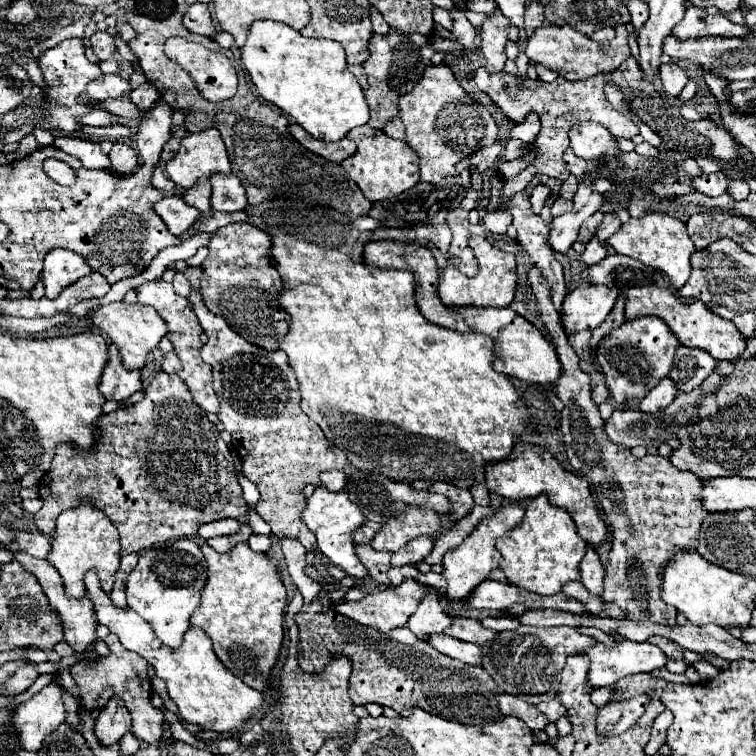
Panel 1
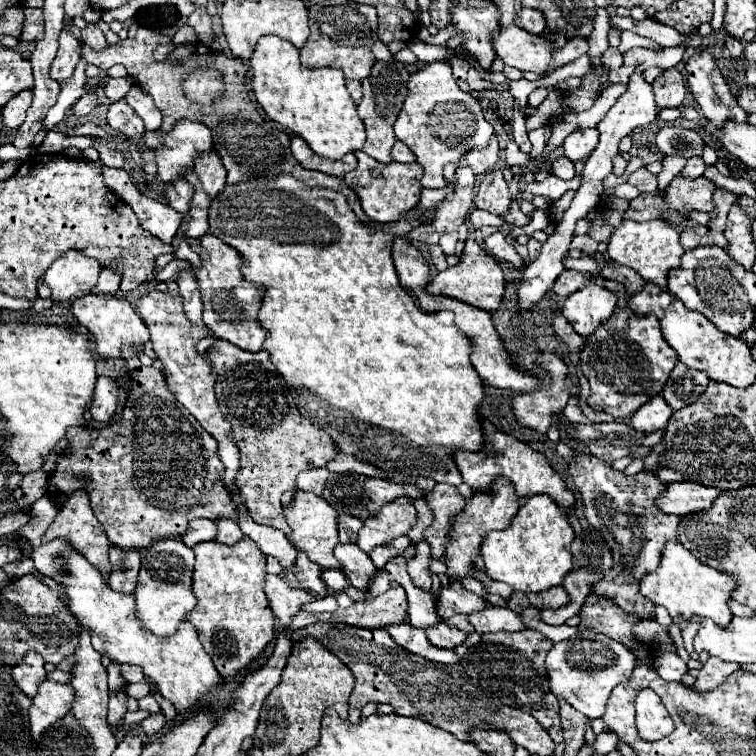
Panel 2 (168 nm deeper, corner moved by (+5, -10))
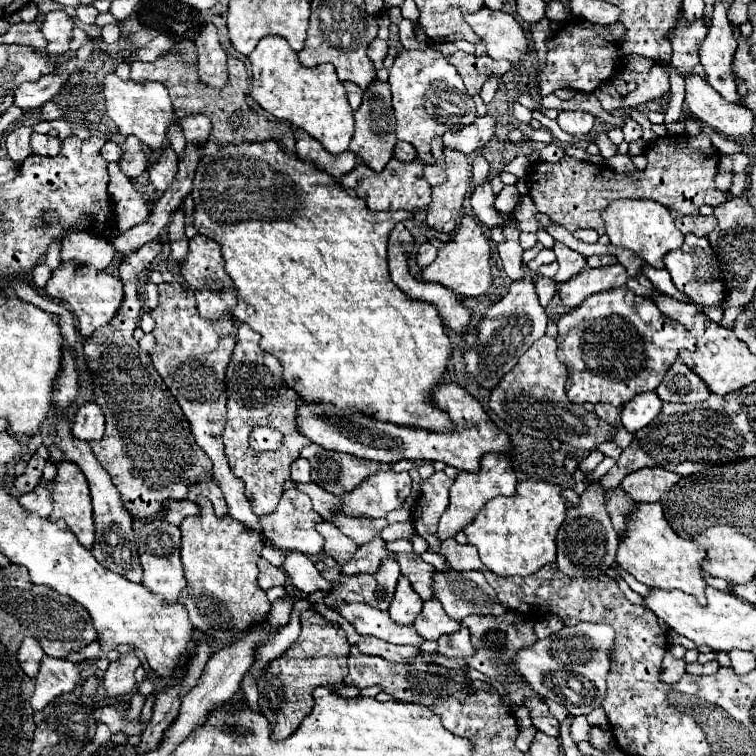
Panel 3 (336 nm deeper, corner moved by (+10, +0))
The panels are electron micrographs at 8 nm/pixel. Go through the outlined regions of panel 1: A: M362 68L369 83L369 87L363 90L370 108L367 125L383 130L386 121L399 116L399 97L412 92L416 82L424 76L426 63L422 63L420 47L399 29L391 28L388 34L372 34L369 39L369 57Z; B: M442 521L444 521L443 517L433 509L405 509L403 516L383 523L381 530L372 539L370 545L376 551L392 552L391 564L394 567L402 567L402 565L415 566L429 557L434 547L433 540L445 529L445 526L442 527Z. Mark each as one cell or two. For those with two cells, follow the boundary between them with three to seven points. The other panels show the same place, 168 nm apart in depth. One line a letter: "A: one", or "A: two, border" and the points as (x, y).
A: one
B: two, border (433, 539), (424, 535), (417, 536), (398, 550), (392, 552)

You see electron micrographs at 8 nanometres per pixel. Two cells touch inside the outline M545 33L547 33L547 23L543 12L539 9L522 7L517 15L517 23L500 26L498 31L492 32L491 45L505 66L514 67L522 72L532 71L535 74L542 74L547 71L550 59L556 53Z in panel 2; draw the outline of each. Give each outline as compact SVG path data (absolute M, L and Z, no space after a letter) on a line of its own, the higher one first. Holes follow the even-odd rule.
M522 7L517 15L517 24L533 35L542 36L547 33L547 23L543 12L539 9Z
M517 23L500 26L492 32L491 45L505 66L522 72L542 74L547 71L556 49L546 35L533 35Z

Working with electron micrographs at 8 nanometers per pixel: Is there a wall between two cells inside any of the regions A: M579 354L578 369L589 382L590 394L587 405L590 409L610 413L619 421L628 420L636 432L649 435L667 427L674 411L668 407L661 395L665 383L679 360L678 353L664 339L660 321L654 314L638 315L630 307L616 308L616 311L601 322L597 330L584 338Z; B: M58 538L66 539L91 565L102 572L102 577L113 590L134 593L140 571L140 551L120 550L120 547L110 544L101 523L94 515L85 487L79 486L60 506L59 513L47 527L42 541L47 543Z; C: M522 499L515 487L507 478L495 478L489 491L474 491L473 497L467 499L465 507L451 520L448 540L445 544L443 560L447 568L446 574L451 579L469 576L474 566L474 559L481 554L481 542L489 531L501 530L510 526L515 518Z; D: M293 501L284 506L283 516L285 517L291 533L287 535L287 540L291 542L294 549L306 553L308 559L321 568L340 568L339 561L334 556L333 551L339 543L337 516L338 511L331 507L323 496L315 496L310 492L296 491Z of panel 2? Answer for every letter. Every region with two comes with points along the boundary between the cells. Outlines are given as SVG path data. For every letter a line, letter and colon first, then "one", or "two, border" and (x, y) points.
A: two, border (660, 395), (657, 394), (649, 398), (628, 420)
B: two, border (110, 544), (107, 552), (110, 569), (106, 580)
C: one
D: one

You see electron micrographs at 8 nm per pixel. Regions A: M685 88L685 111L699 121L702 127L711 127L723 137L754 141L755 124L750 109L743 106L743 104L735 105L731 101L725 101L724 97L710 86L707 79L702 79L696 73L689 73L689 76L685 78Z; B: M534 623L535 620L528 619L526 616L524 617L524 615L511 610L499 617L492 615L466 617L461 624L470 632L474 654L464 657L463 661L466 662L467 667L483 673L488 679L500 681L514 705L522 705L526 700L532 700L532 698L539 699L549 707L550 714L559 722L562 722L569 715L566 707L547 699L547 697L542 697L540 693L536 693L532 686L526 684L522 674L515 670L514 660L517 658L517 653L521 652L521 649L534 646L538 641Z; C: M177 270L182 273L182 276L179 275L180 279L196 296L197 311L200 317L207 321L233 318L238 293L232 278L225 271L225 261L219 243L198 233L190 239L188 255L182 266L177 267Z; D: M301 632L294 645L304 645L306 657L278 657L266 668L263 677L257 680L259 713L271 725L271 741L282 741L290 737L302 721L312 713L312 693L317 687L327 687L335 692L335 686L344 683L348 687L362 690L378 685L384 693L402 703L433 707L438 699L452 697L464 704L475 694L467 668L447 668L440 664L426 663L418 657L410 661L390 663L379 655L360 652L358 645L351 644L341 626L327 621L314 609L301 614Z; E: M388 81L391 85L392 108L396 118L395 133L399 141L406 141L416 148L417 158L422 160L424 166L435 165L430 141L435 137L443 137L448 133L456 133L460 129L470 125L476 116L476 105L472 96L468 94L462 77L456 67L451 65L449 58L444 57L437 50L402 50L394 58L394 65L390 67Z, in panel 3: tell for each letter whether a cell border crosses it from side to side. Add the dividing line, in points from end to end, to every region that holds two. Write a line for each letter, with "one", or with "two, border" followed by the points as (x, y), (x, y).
A: one
B: one
C: one
D: two, border (351, 644), (347, 654), (346, 664), (348, 672), (344, 682)
E: one

